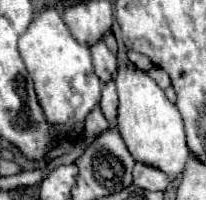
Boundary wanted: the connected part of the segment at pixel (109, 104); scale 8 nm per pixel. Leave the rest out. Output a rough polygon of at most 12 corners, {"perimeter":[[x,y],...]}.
{"perimeter":[[110,79],[102,89],[102,113],[108,121],[116,119],[118,93]]}

